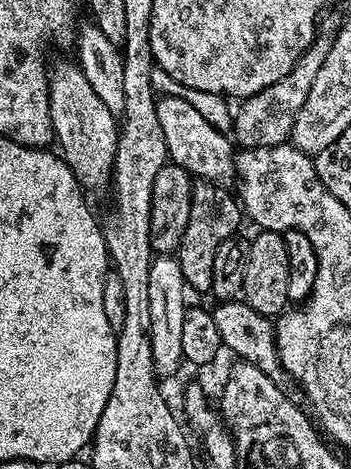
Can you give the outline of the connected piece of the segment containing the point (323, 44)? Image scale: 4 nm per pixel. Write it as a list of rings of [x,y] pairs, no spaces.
[[[318,35],[313,43],[306,48],[305,54],[294,64],[293,70],[286,75],[281,82],[275,82],[273,86],[266,87],[265,90],[255,95],[246,97],[239,108],[233,114],[231,132],[238,147],[244,148],[268,148],[270,145],[286,143],[290,137],[293,122],[305,104],[309,89],[313,86],[313,81],[317,78],[317,73],[321,70],[322,63],[329,56],[332,49],[332,35]]]

